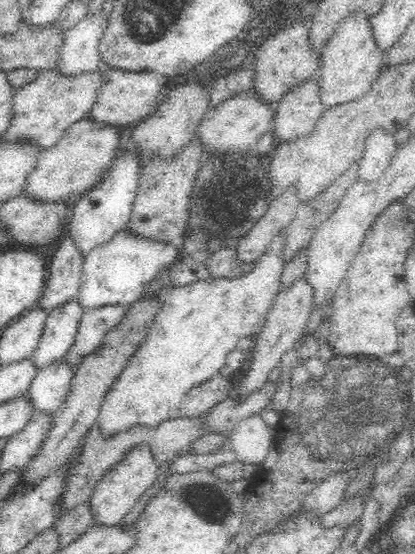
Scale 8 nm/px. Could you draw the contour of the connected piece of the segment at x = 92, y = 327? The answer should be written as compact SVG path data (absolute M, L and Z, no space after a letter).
M104 304L104 306L83 308L83 316L74 345L66 354L68 361L78 366L88 353L98 348L100 340L119 323L119 320L122 320L127 312L126 306L122 304Z

